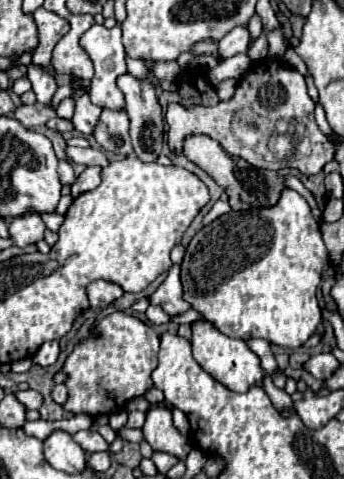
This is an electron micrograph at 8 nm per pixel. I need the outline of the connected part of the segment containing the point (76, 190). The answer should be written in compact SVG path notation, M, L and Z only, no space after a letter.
M87 168L81 176L77 176L77 180L71 184L71 196L77 198L79 194L97 188L101 182L99 178L99 168Z

